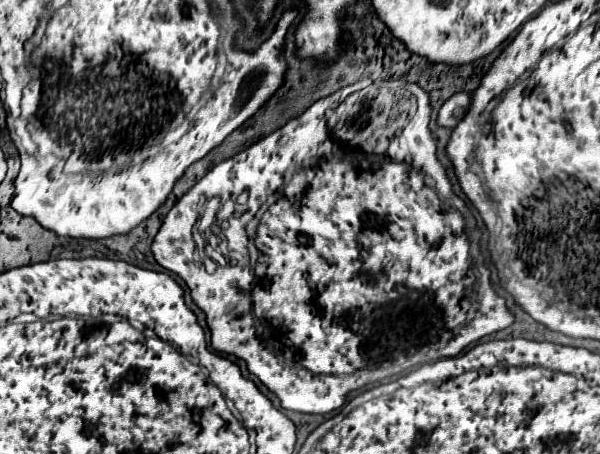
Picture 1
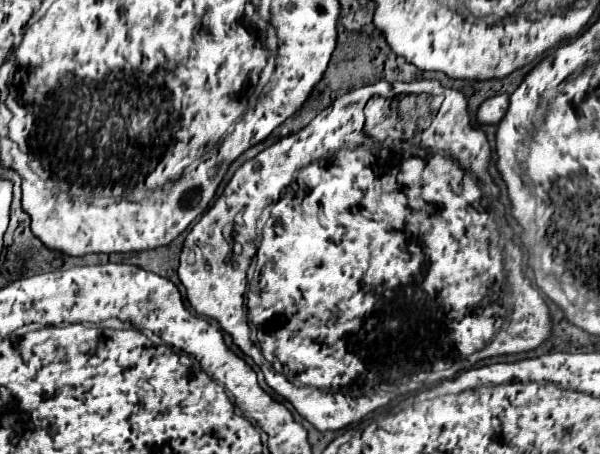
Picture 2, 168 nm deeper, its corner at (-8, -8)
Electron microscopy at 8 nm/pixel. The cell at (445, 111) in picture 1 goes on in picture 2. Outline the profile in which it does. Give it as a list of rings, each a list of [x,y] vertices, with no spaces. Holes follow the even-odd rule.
[[[499,94],[481,104],[477,112],[477,120],[483,124],[497,124],[505,116],[507,108],[509,108],[509,94]]]

